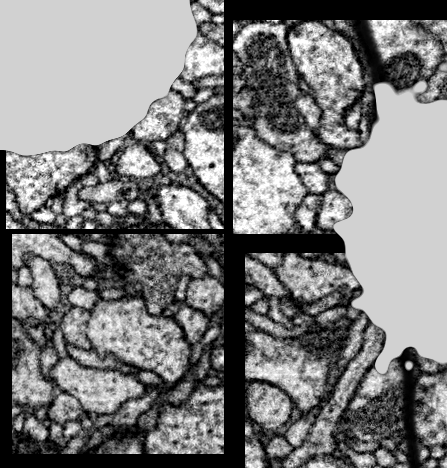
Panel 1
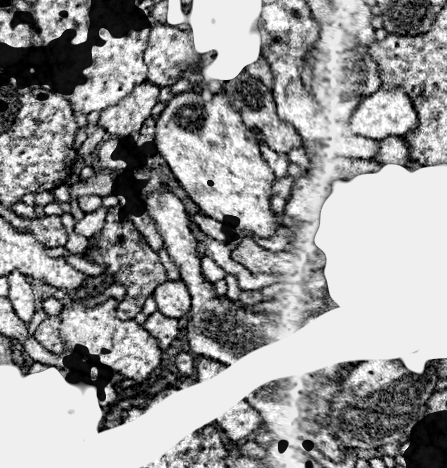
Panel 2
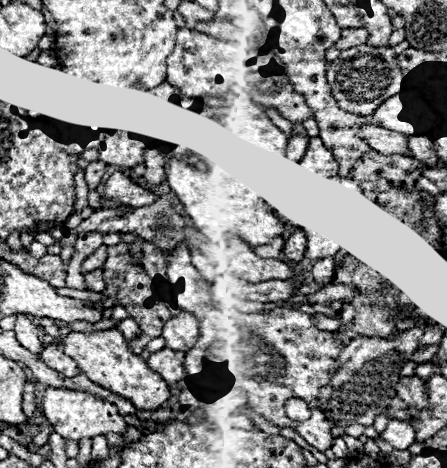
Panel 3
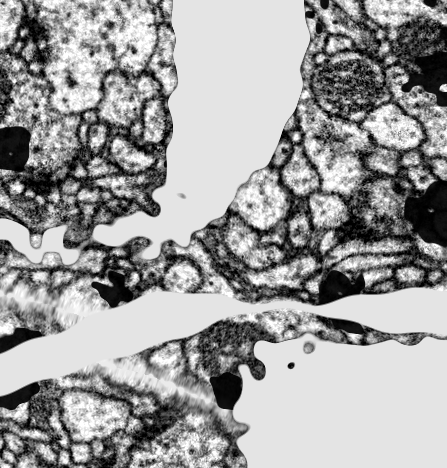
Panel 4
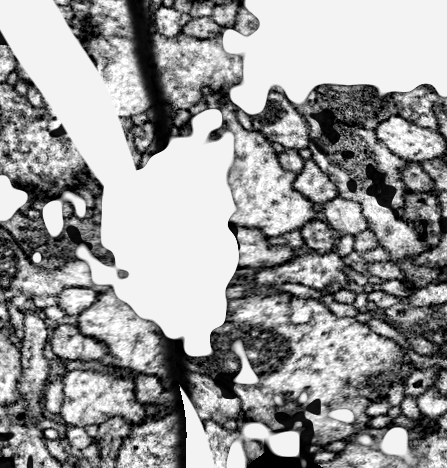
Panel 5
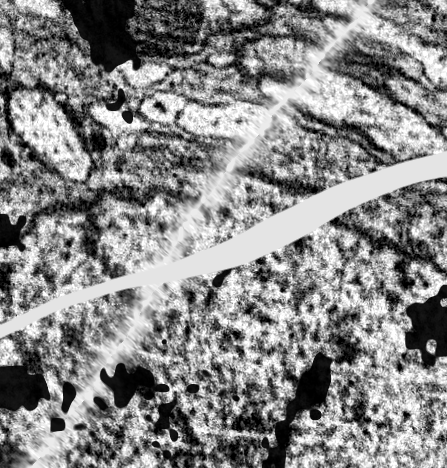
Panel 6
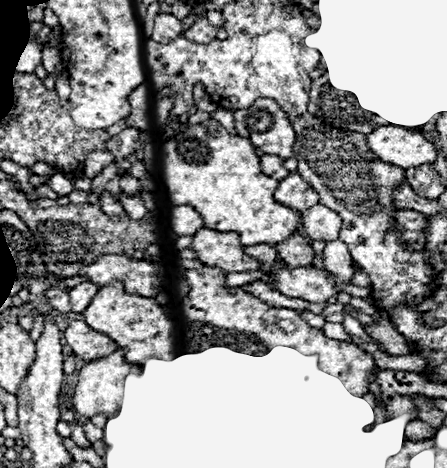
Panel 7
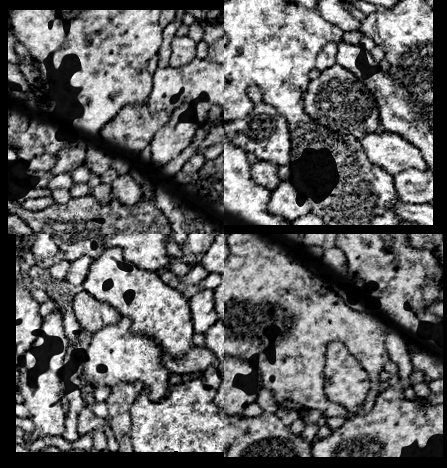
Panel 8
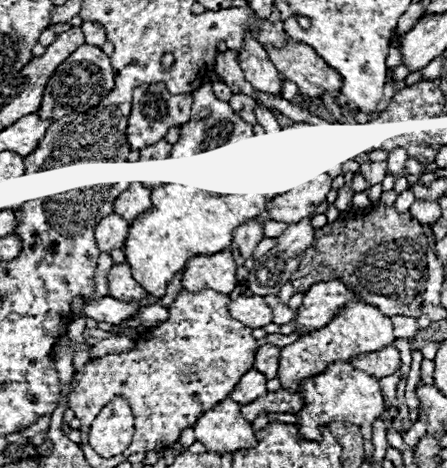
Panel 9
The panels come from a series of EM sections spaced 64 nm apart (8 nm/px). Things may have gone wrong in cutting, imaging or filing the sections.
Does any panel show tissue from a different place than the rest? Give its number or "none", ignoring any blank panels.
6

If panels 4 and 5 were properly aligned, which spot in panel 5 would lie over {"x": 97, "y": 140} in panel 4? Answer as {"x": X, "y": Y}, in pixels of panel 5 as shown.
{"x": 143, "y": 141}

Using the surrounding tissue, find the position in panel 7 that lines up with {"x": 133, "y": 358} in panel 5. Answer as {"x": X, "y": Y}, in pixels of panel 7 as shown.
{"x": 134, "y": 355}

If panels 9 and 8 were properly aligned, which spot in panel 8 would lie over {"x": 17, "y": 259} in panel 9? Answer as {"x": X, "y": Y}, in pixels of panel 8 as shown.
{"x": 419, "y": 245}

